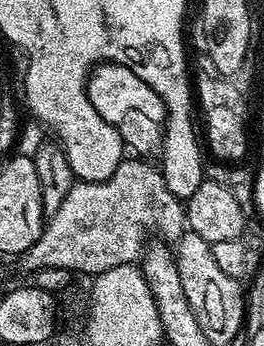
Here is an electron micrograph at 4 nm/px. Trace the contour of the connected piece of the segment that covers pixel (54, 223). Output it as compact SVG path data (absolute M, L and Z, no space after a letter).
M125 158L120 162L113 174L103 182L76 181L69 196L55 214L46 219L43 235L22 255L21 262L28 272L41 268L65 268L76 275L94 276L101 272L109 272L109 268L132 265L141 257L146 247L147 236L156 232L155 236L167 242L178 241L186 231L186 209L182 199L169 192L167 181L162 171L151 166L143 158Z

